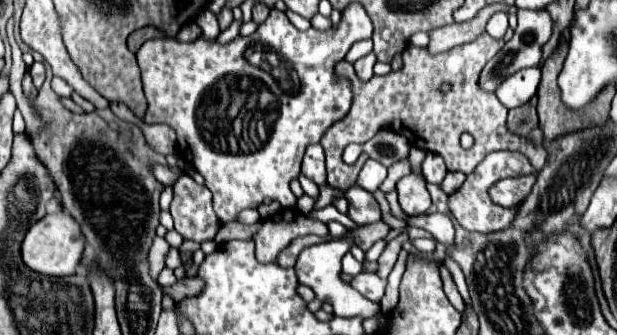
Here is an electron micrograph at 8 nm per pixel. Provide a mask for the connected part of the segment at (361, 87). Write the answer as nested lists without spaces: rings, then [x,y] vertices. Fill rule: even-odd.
[[[482,33],[478,39],[458,45],[450,51],[440,55],[432,55],[426,47],[408,45],[402,53],[404,67],[396,73],[388,73],[384,77],[372,77],[370,81],[362,81],[356,77],[352,63],[346,59],[336,63],[336,75],[344,75],[352,81],[354,103],[344,119],[332,123],[330,129],[322,135],[320,145],[326,151],[326,171],[328,171],[328,185],[338,189],[348,189],[356,183],[360,173],[360,157],[354,165],[346,165],[342,161],[342,151],[350,143],[366,143],[372,139],[380,129],[390,127],[392,131],[404,135],[412,143],[412,135],[416,145],[424,147],[426,151],[438,153],[444,157],[448,171],[462,171],[470,173],[474,167],[492,151],[510,149],[524,153],[532,167],[534,174],[506,178],[498,181],[490,189],[489,195],[493,203],[505,208],[520,204],[531,192],[536,175],[544,167],[544,147],[534,147],[528,139],[518,137],[506,129],[506,113],[504,117],[496,115],[496,99],[494,95],[480,89],[478,79],[484,65],[504,47],[504,39],[494,39],[488,33]],[[450,83],[450,91],[444,93],[442,85]],[[468,131],[474,137],[472,149],[460,147],[460,135]]]

